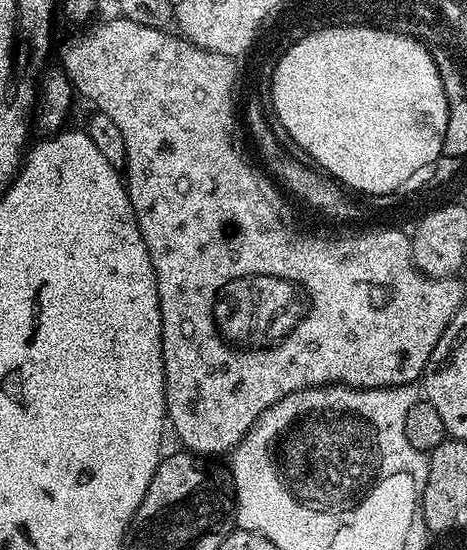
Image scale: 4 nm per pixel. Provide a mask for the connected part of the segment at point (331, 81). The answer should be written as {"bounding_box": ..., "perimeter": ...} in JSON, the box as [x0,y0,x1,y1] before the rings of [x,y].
{"bounding_box":[270,22,447,196],"perimeter":[[[349,22],[308,32],[300,40],[294,41],[276,61],[276,68],[271,77],[270,97],[272,111],[279,127],[282,126],[288,131],[289,138],[309,156],[307,159],[313,165],[319,166],[344,188],[350,184],[357,184],[361,188],[366,188],[373,196],[386,194],[384,188],[400,184],[400,180],[405,180],[411,173],[416,172],[420,165],[427,164],[428,159],[436,154],[441,137],[446,133],[447,96],[443,90],[443,78],[439,76],[439,70],[431,54],[416,38],[389,31],[384,26],[361,26],[359,23]]]}

